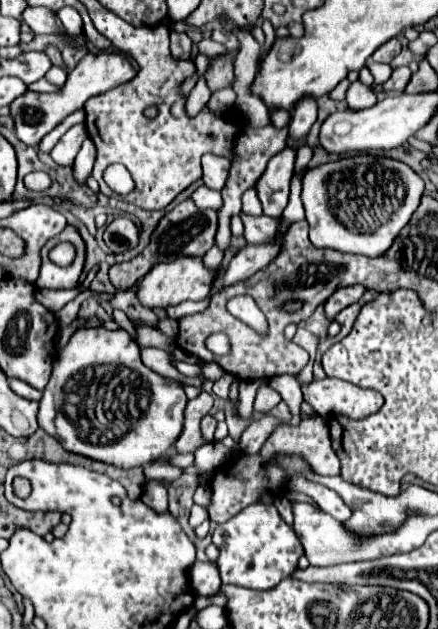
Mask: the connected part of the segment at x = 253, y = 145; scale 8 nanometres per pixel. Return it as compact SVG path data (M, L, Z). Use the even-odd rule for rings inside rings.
M273 124L261 126L261 128L251 128L245 126L243 132L239 134L237 142L235 142L235 156L231 160L231 172L227 178L227 184L223 188L223 208L219 210L219 230L217 230L217 246L221 246L223 250L229 246L229 238L231 238L231 230L229 230L229 216L239 214L241 212L241 196L243 192L247 192L249 188L253 188L257 184L257 180L261 178L267 162L271 156L275 156L279 150L283 150L287 146L287 130L285 128L275 128Z

